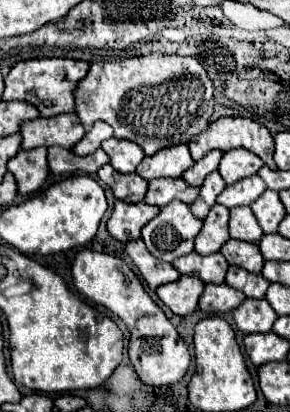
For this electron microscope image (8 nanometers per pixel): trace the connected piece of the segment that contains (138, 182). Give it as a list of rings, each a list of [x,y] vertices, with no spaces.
[[[105,164],[97,174],[113,190],[117,200],[141,202],[147,192],[147,180],[139,178],[139,174],[121,174],[113,170],[109,164]]]

